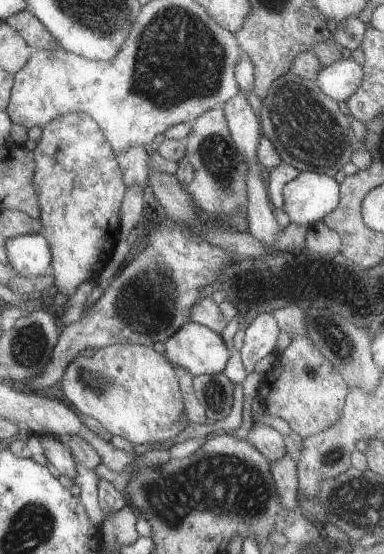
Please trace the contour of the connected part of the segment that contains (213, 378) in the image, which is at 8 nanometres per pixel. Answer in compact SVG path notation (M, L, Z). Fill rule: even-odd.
M224 373L196 376L192 385L196 398L204 407L211 424L223 420L230 414L235 384Z

